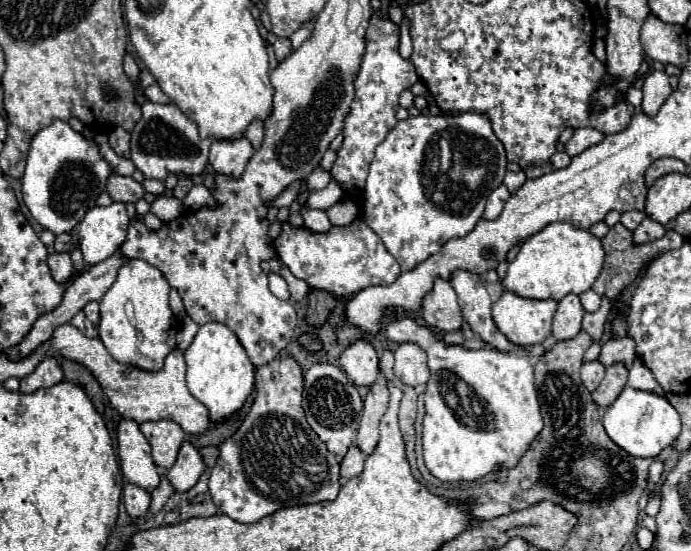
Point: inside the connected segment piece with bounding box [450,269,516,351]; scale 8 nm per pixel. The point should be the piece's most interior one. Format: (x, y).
(473, 298)

